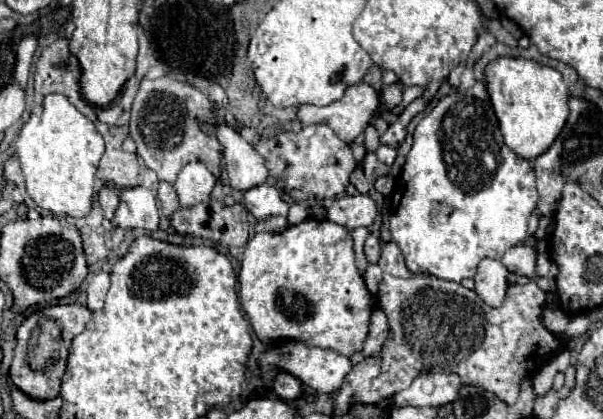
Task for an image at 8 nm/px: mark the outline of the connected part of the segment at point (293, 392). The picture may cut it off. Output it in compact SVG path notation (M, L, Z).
M280 372L274 380L274 392L282 400L298 400L300 394L302 394L302 384L294 376L290 376L286 372Z

